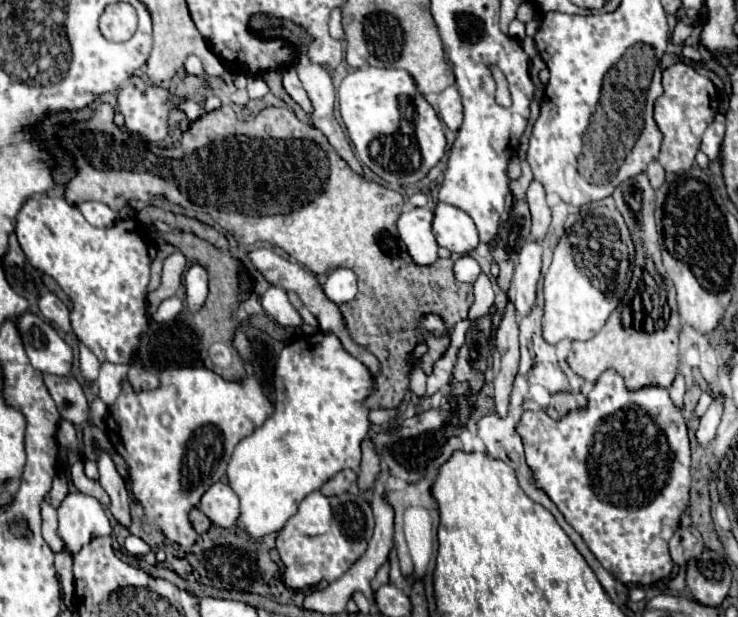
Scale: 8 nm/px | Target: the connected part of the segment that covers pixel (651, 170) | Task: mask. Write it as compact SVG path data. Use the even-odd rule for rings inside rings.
M651 161L651 165L647 167L647 175L649 175L649 181L653 185L653 189L659 189L661 183L665 181L665 169L659 165L659 161Z

